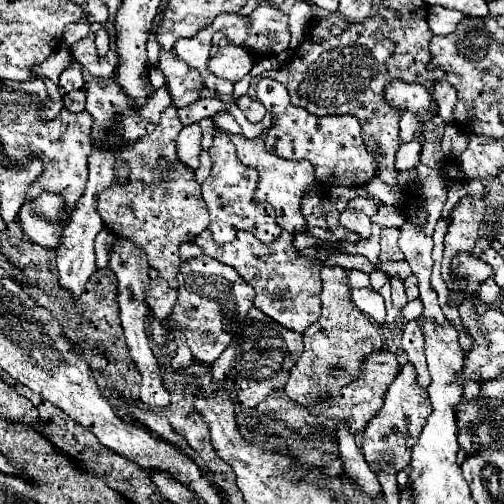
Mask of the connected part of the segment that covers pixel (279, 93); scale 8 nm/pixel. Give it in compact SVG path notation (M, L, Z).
M263 78L257 83L257 99L271 113L275 127L267 131L265 149L283 159L307 159L315 165L317 179L327 187L361 187L377 173L377 161L365 151L361 139L361 127L357 117L351 115L327 115L317 117L301 107L291 105L289 91L271 78Z

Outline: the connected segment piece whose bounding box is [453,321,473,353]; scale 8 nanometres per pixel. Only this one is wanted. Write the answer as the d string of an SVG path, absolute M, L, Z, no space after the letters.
M459 321L457 325L453 325L457 331L459 331L459 343L461 343L461 349L465 351L465 353L469 353L471 349L473 349L473 337L469 335L469 331L463 327L463 323Z

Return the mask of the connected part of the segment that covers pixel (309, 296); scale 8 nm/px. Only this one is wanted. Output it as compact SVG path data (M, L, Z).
M203 231L201 235L195 237L195 243L205 251L205 255L215 257L217 261L225 263L225 265L233 265L241 277L245 281L249 281L249 285L255 289L255 307L261 309L265 315L269 315L271 319L275 319L277 323L281 323L287 329L299 331L303 333L311 323L317 321L319 311L321 311L321 269L323 265L317 265L317 273L315 269L311 269L305 263L307 257L299 255L299 251L295 247L283 247L283 245L291 245L291 233L281 233L281 237L273 243L261 243L257 237L253 237L247 231L237 233L237 239L233 243L227 245L217 245L209 231Z

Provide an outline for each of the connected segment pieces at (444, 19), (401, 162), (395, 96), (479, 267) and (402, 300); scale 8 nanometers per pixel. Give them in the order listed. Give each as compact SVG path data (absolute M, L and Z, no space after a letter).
M431 7L429 9L429 27L433 35L447 35L457 29L457 23L463 21L463 15L459 11L443 9L443 7Z
M417 139L409 141L409 143L403 143L401 145L401 151L397 151L397 169L399 171L405 171L405 169L415 169L415 165L419 163L419 155L421 155L421 149L423 149L423 141L417 143Z
M393 81L385 87L385 97L389 101L389 105L397 107L399 111L411 111L415 115L419 115L421 121L425 121L425 113L427 107L431 105L433 97L429 95L429 91L421 85L409 85L403 81Z
M461 253L459 257L455 257L453 267L455 267L455 273L461 273L465 279L469 279L469 287L465 289L465 293L467 293L465 297L475 293L479 289L479 283L483 283L493 273L493 269L485 261L477 259L473 255L467 255L467 253Z
M391 277L391 289L393 289L393 305L397 309L403 309L407 305L407 295L405 295L405 287L403 281L399 281L397 277Z

